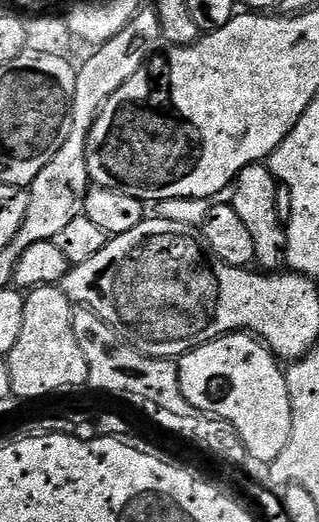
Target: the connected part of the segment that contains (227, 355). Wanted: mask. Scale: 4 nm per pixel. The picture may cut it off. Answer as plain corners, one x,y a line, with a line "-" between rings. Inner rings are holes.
230,332
207,342
180,357
177,373
187,402
231,422
238,438
259,462
270,465
283,454
291,438
291,398
282,365
256,336

